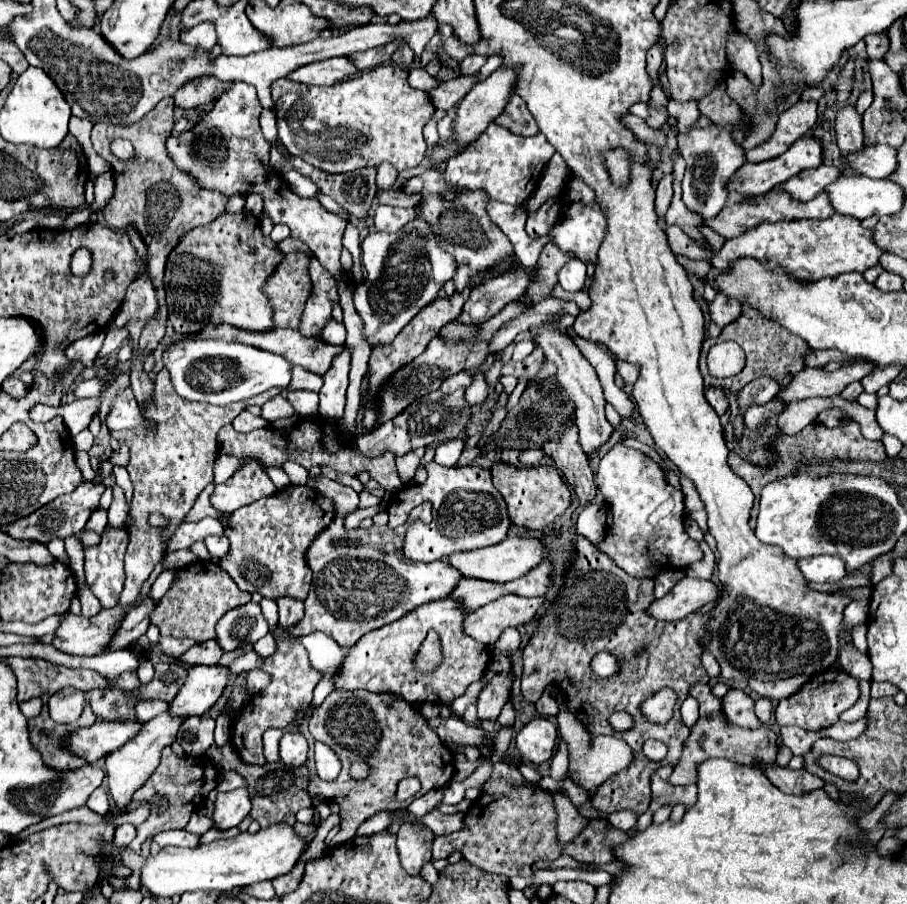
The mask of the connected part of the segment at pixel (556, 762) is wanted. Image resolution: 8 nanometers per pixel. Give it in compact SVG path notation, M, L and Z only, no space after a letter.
M561 738L557 750L550 765L550 776L559 781L568 770L568 749L566 742Z

